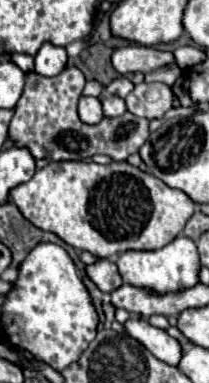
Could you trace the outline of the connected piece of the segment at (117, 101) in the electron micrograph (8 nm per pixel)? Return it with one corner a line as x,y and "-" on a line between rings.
108,96
108,98
104,98
104,102
102,102
102,108
104,108
104,116
122,116
124,112
126,112
126,104
124,104
124,100
122,98
118,98
118,96

